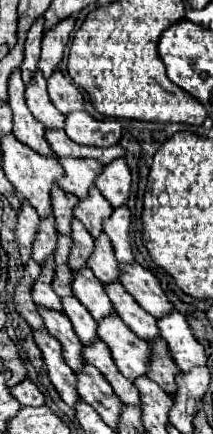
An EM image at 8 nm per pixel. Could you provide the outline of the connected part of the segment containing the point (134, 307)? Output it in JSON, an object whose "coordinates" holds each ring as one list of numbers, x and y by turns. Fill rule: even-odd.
{"coordinates":[[109,284,105,286,117,316,143,340,151,342,159,336,159,326,155,324,155,316,151,316,149,312,143,312,143,308,139,308,139,304,135,304,135,298,121,286,121,284]]}

